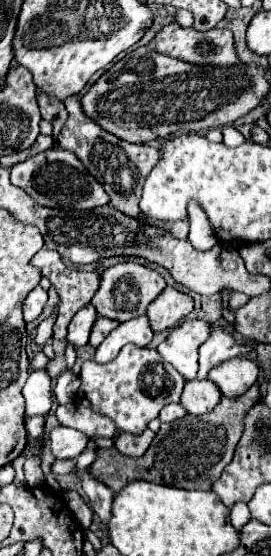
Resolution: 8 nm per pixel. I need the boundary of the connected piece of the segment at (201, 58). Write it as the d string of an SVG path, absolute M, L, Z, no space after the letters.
M172 23L172 25L166 25L156 35L152 45L158 53L164 53L164 55L188 61L188 63L196 63L196 65L236 65L238 63L238 57L236 57L234 45L232 45L232 31L228 31L228 29L210 29L210 31L200 33L192 27L184 29L180 25Z

